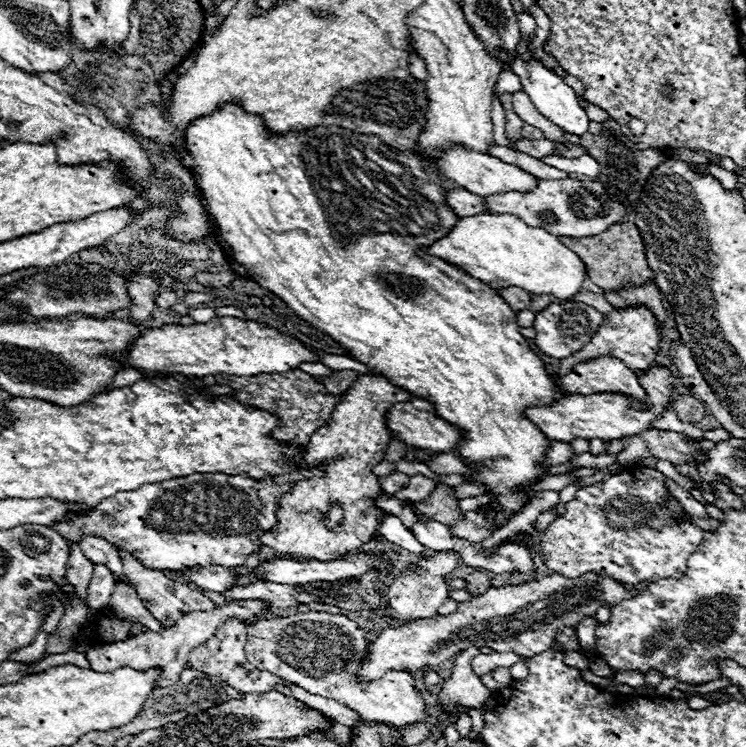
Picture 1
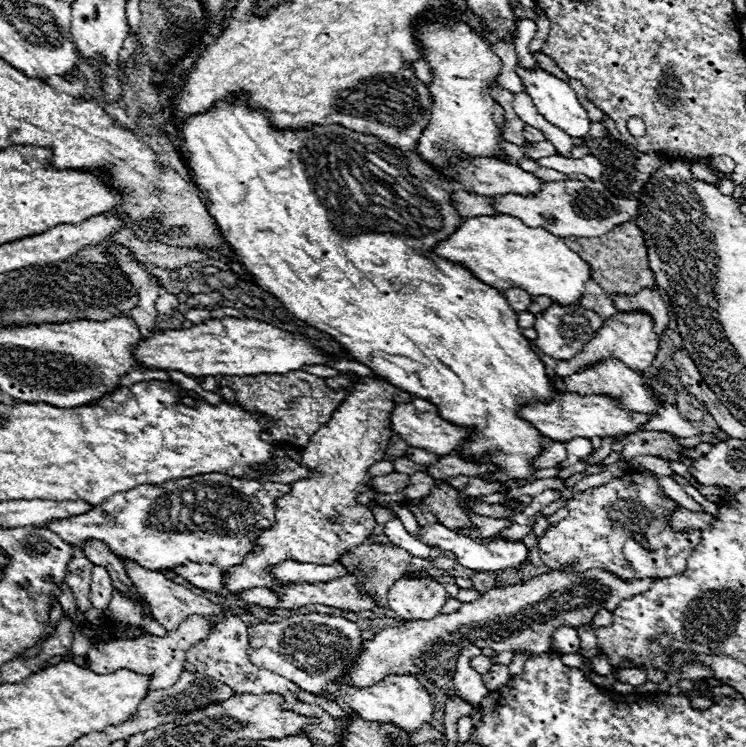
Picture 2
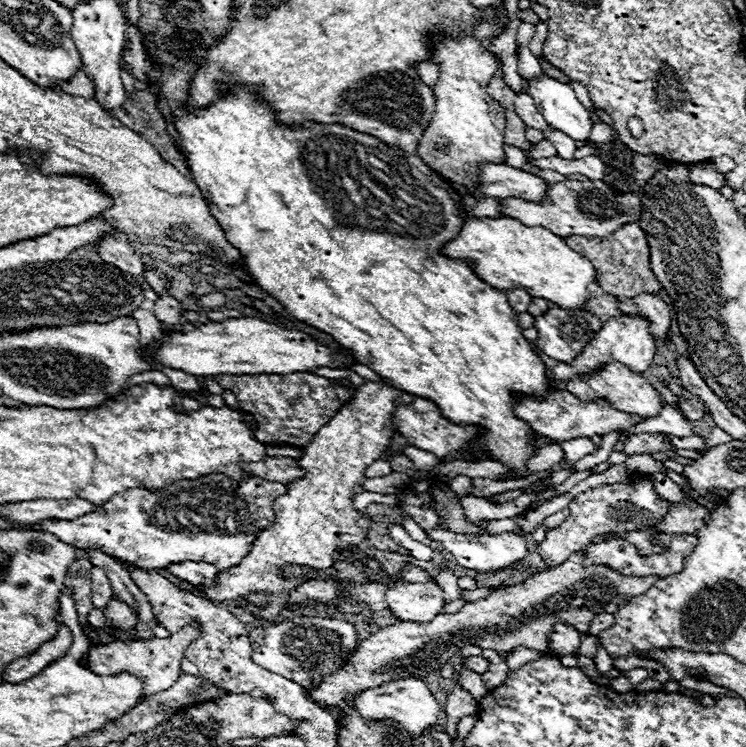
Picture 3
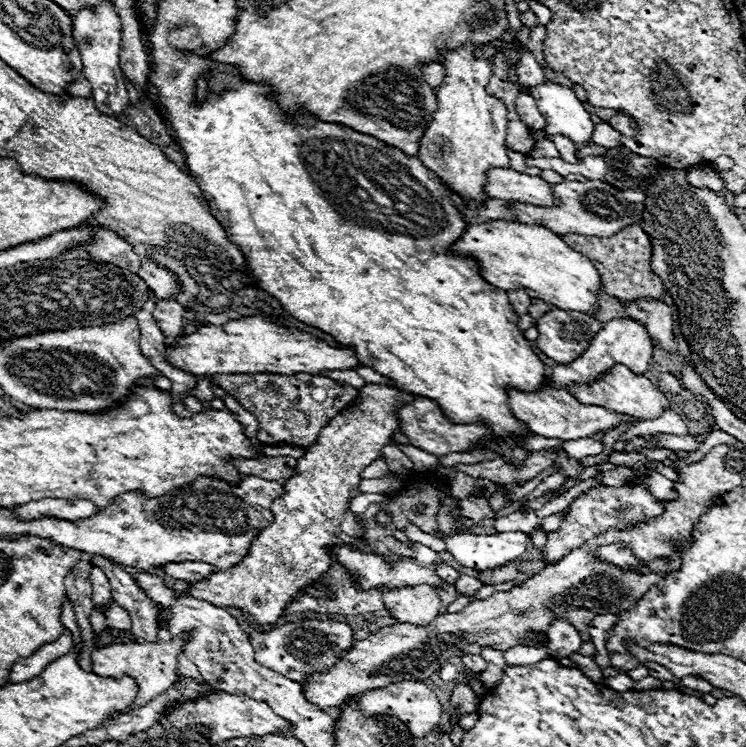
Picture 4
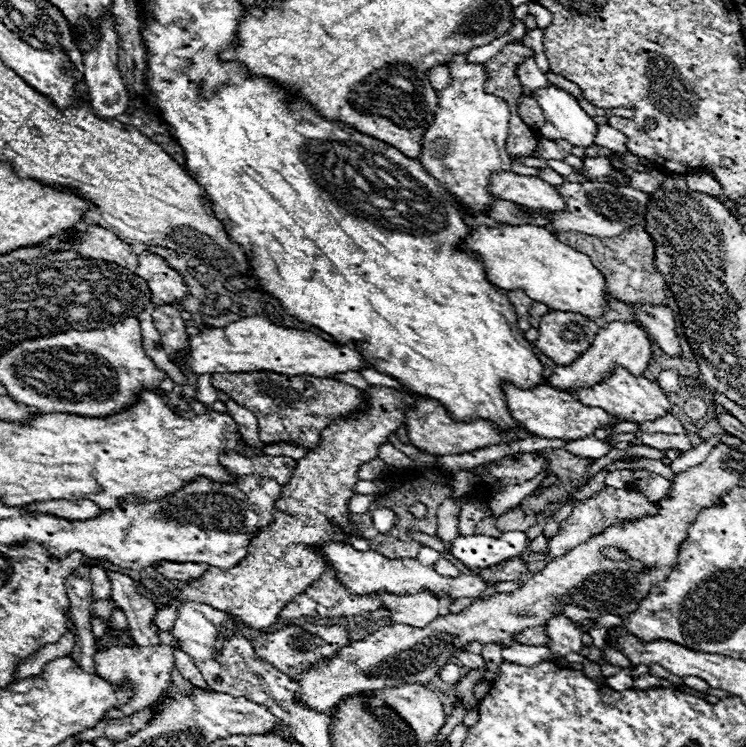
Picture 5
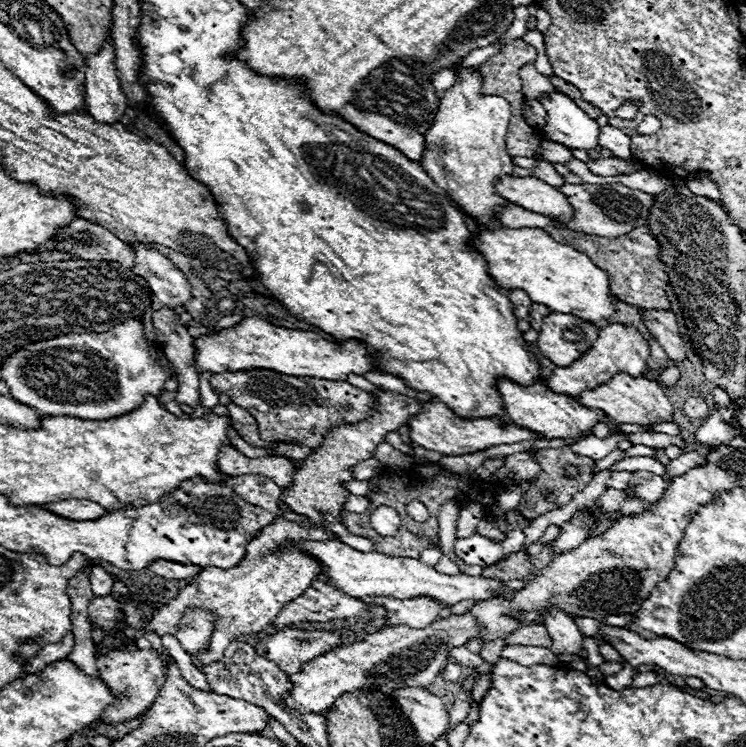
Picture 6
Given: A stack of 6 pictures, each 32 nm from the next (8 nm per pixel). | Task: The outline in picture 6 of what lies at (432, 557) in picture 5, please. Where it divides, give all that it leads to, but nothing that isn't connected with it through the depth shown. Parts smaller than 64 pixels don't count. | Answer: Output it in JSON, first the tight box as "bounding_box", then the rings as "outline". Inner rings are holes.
{"bounding_box":[420,548,444,566],"outline":[[[430,548],[430,550],[424,550],[424,552],[420,554],[420,562],[422,562],[422,564],[428,564],[428,566],[436,566],[442,556],[444,556],[444,554],[442,554],[440,548]]]}

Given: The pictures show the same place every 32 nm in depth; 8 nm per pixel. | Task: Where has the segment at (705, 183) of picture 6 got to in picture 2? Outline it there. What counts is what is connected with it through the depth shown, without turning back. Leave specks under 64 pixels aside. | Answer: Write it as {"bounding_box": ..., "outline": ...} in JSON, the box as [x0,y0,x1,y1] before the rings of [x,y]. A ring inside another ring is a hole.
{"bounding_box":[690,162,722,186],"outline":[[[696,162],[696,164],[690,164],[690,170],[692,170],[696,180],[704,180],[704,182],[710,182],[710,184],[716,184],[716,186],[722,184],[720,176],[708,164],[698,164]]]}

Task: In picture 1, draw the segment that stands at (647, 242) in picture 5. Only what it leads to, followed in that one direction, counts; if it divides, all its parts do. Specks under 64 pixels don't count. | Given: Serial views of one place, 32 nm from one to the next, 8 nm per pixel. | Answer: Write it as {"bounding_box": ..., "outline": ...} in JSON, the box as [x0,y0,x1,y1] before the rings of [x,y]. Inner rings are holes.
{"bounding_box":[560,222,654,290],"outline":[[[634,222],[616,224],[600,236],[584,236],[584,238],[564,236],[560,238],[560,242],[582,258],[582,262],[588,268],[588,278],[602,290],[620,290],[630,284],[642,286],[654,278],[654,272],[648,268],[648,262],[646,262],[644,240]]]}

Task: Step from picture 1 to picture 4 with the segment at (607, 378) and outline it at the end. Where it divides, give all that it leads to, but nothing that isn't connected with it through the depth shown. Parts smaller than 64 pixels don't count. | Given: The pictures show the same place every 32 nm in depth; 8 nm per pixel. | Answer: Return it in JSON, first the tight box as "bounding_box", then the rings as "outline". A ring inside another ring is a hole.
{"bounding_box":[568,364,670,422],"outline":[[[616,364],[610,368],[610,372],[606,376],[602,376],[600,380],[592,382],[590,386],[580,386],[580,384],[572,384],[568,388],[570,394],[574,394],[582,404],[592,404],[592,406],[604,406],[612,412],[618,412],[618,414],[626,414],[626,416],[632,416],[636,418],[638,422],[642,420],[654,420],[658,416],[662,416],[662,412],[666,408],[670,408],[670,402],[668,398],[662,394],[662,390],[652,384],[648,378],[644,376],[636,376],[632,374],[626,366],[622,364]]]}

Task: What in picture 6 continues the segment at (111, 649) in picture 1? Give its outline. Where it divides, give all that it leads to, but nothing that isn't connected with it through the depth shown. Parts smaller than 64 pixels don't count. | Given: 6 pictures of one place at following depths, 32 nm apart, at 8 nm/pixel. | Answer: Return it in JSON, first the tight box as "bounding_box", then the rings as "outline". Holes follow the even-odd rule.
{"bounding_box":[96,650,164,724],"outline":[[[110,650],[104,656],[96,658],[100,678],[110,686],[114,696],[114,706],[108,706],[102,712],[102,722],[122,724],[140,714],[146,706],[154,702],[158,690],[164,682],[164,660],[156,650]]]}

